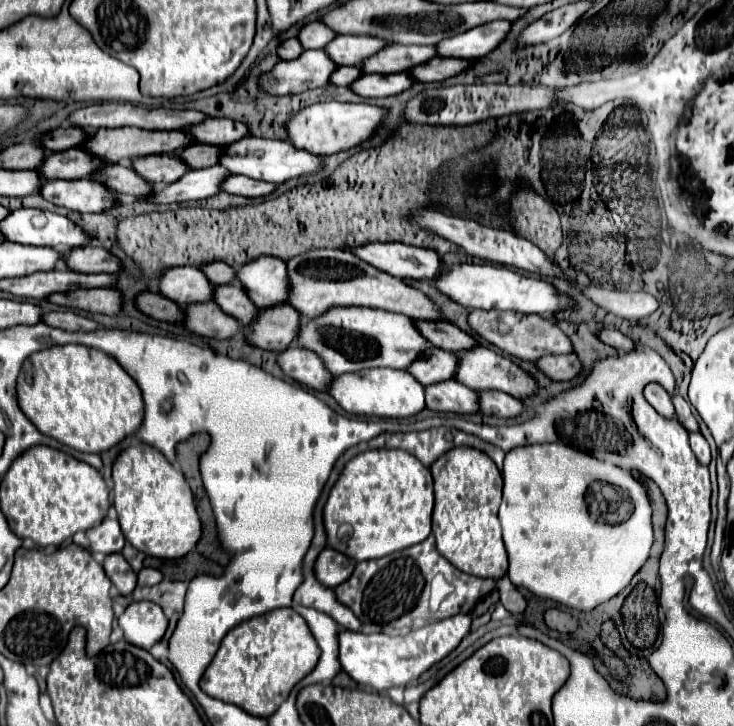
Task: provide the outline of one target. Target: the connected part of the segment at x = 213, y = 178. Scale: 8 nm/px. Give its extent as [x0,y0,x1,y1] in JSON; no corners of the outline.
[143,166,229,204]

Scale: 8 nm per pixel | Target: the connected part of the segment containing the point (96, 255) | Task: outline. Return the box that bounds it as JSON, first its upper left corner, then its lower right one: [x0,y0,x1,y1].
[65,246,121,272]

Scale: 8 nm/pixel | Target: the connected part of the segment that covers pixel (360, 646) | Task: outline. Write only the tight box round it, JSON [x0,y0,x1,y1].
[339,614,471,692]

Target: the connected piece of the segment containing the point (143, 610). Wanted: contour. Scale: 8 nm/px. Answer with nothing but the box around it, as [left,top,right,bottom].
[117,602,167,650]

